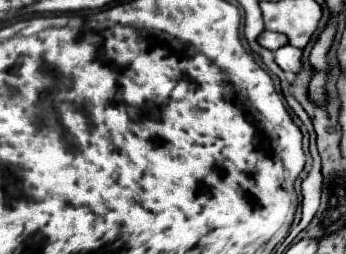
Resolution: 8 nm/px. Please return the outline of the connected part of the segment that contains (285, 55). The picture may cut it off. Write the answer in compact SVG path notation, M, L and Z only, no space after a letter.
M290 44L278 48L274 52L274 58L276 58L276 64L284 72L298 72L302 68L302 50L300 48L294 48Z

